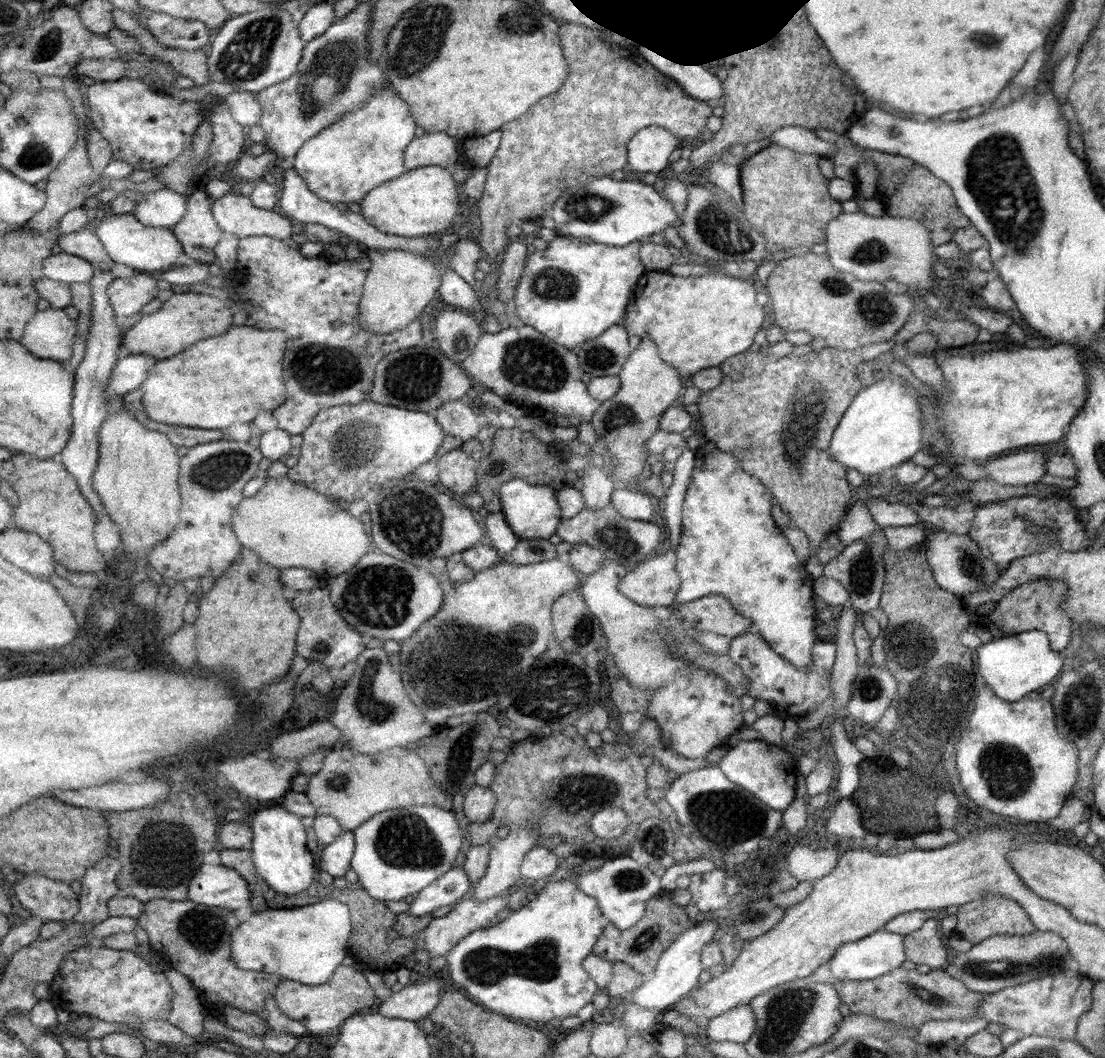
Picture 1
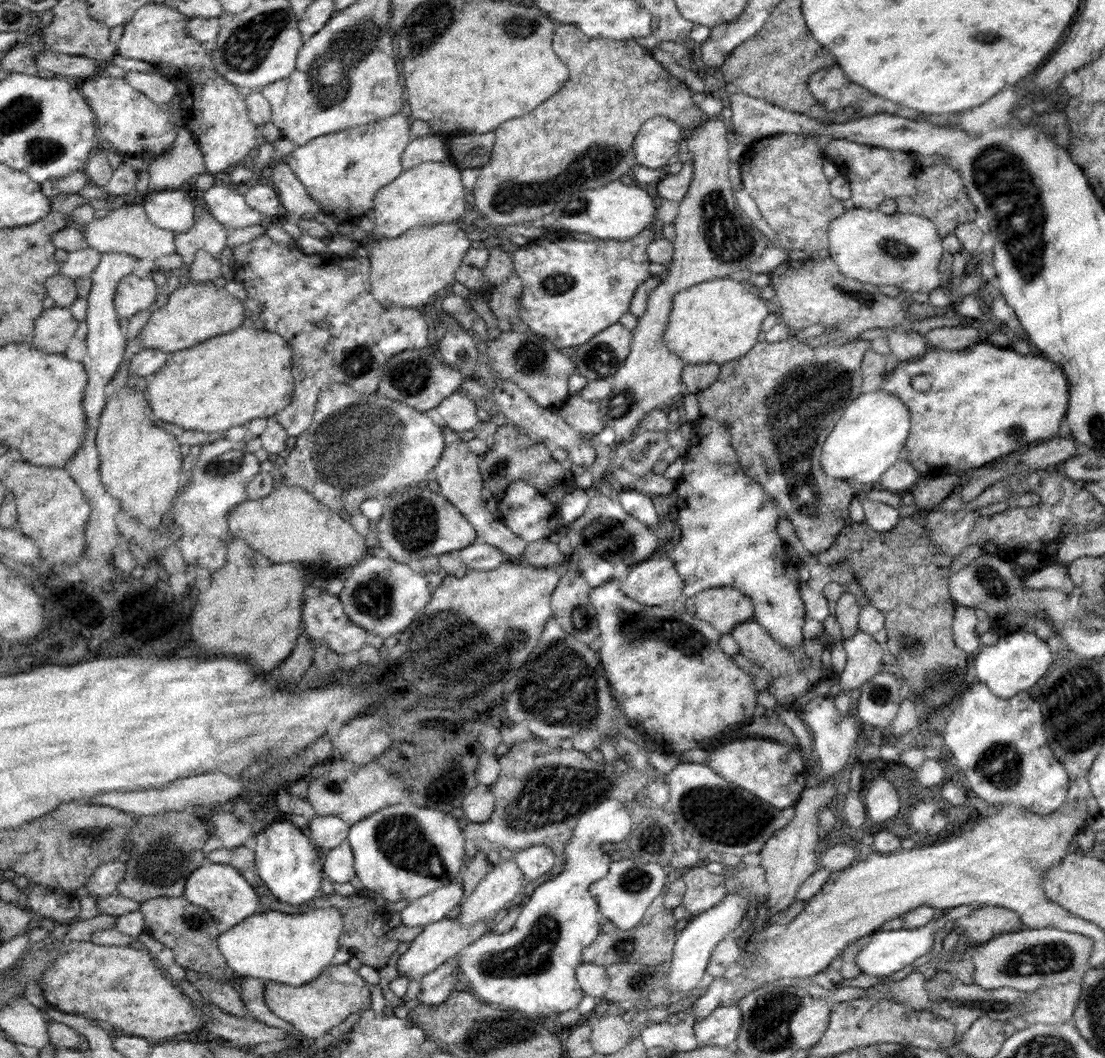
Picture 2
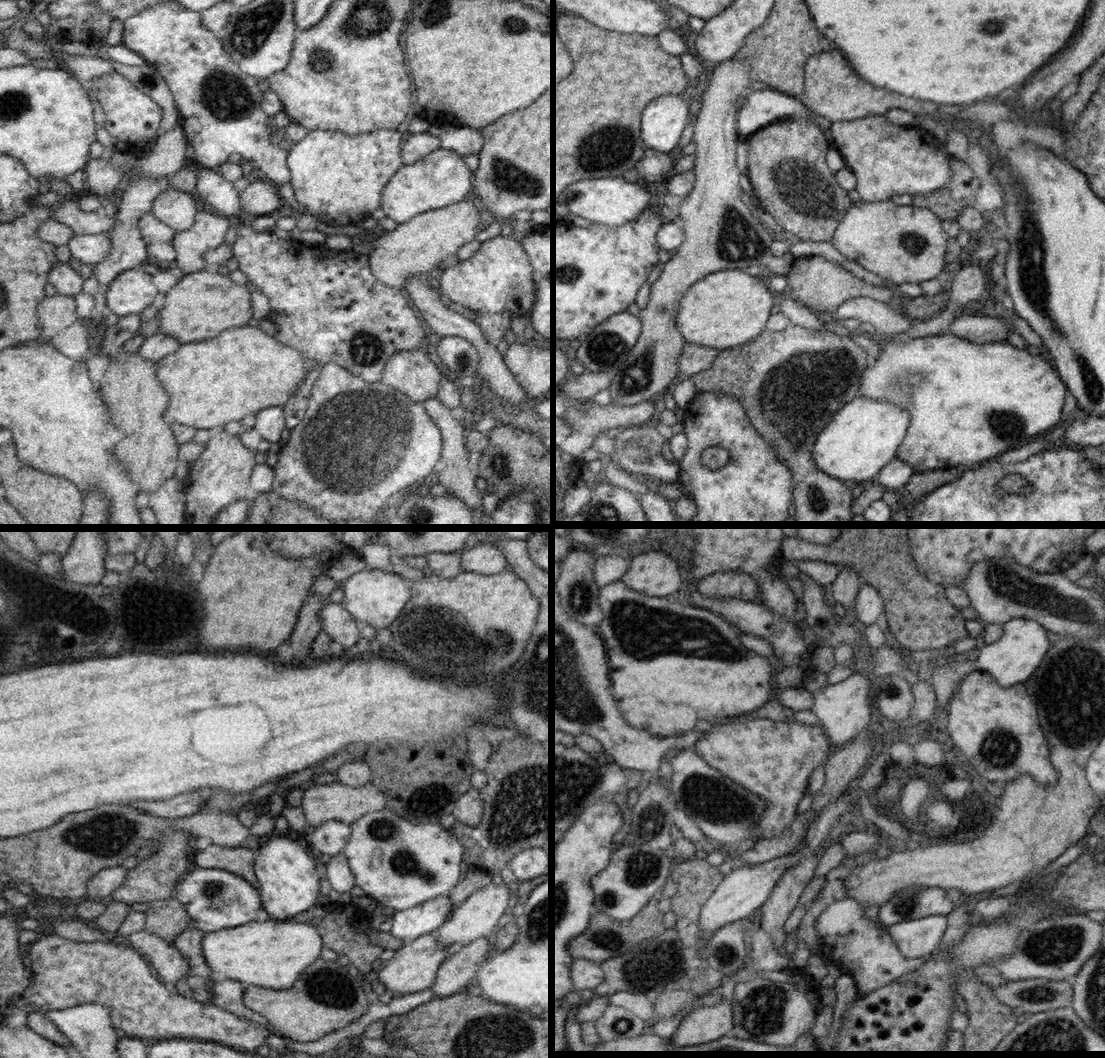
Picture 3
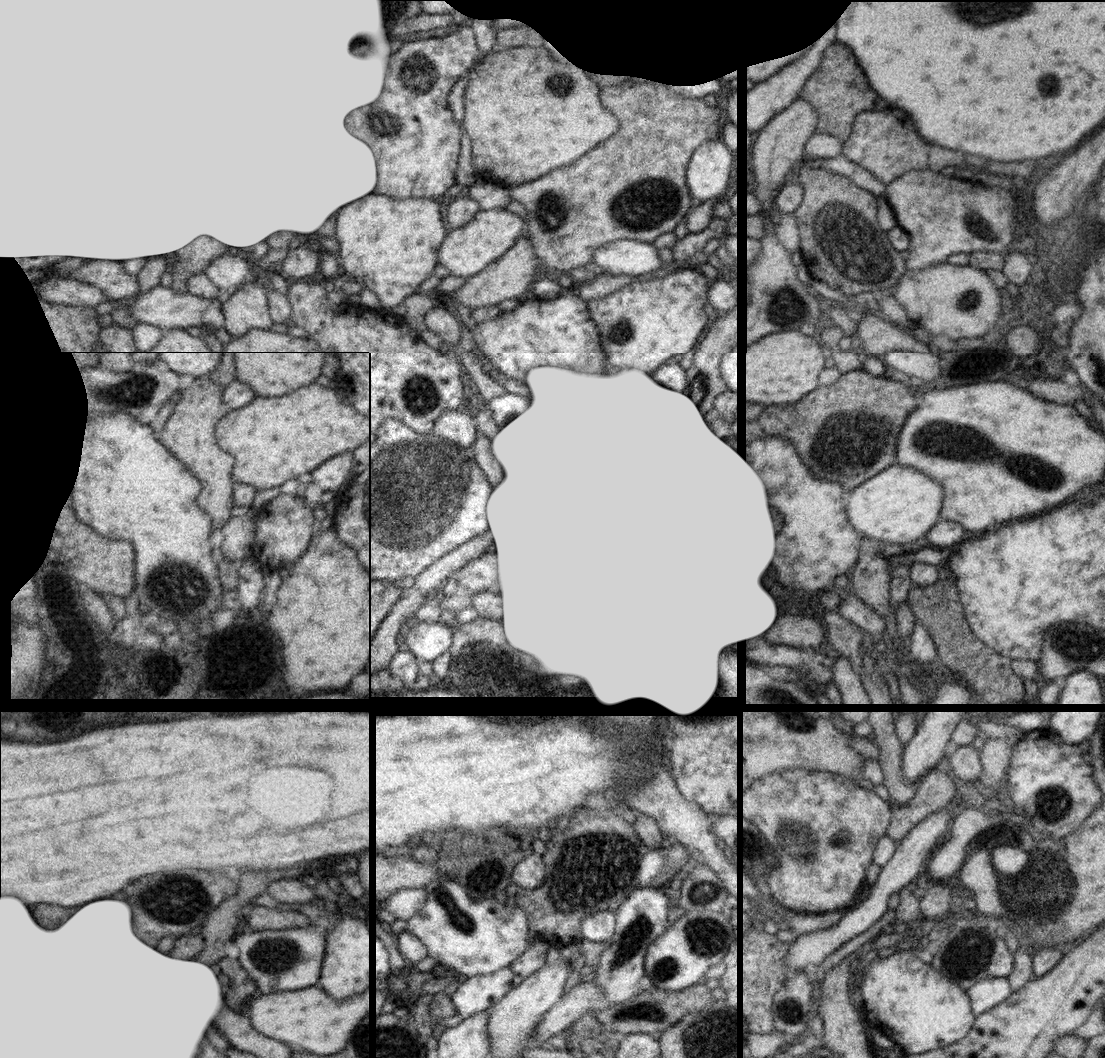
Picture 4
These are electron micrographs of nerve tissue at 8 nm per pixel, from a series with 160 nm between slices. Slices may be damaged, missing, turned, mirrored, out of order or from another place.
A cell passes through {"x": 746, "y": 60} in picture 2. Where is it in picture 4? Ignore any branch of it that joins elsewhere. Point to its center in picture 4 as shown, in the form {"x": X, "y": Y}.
{"x": 839, "y": 90}

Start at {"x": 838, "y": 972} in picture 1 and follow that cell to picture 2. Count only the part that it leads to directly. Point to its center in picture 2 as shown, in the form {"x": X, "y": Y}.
{"x": 885, "y": 952}

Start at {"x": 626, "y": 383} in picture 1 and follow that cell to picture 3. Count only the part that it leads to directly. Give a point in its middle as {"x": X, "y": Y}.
{"x": 719, "y": 235}

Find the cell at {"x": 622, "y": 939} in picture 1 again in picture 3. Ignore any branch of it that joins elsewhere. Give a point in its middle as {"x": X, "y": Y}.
{"x": 605, "y": 938}

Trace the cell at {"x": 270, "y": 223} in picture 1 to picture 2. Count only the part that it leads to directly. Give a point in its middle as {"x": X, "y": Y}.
{"x": 226, "y": 204}

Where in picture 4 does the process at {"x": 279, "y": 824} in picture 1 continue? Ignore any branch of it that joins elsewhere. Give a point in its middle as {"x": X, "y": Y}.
{"x": 355, "y": 960}

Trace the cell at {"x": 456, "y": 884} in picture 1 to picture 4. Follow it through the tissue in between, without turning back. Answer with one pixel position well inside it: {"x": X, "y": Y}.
{"x": 476, "y": 994}

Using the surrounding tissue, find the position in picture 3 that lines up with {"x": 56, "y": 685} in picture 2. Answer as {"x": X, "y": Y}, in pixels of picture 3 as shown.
{"x": 51, "y": 688}

